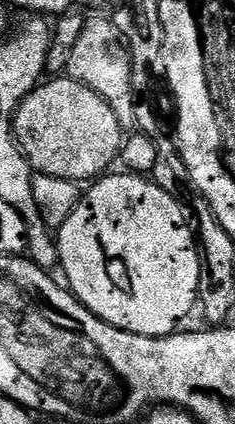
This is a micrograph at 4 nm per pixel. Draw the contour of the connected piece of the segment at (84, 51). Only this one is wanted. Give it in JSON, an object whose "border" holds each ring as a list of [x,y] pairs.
{"border":[[[99,18],[88,21],[87,26],[81,32],[81,40],[73,48],[69,56],[69,64],[66,73],[74,82],[80,82],[89,87],[109,108],[113,108],[113,116],[123,125],[124,131],[131,132],[136,129],[135,108],[137,95],[131,87],[131,58],[127,54],[127,48],[119,31],[115,29],[114,21]]]}

